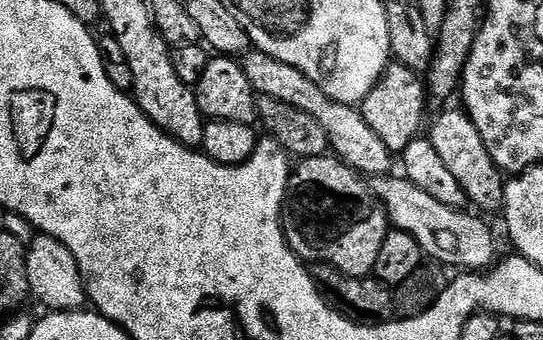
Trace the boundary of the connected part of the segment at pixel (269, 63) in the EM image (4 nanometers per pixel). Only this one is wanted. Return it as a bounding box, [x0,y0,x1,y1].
[246,56,394,176]

